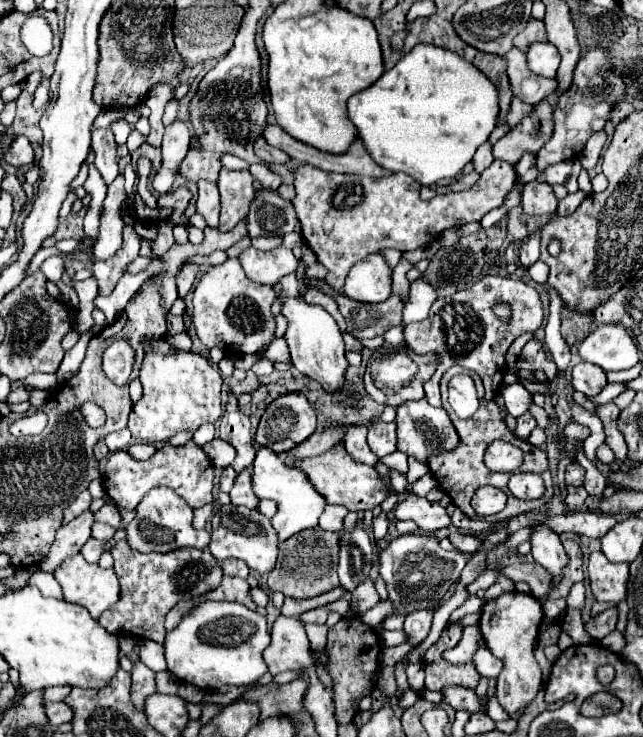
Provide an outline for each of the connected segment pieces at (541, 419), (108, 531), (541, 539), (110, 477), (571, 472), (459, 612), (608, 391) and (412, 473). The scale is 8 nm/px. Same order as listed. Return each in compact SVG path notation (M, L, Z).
M532 402L529 408L529 413L535 418L539 427L544 430L549 427L549 417L543 407L540 407Z
M95 522L93 524L93 530L91 530L91 536L97 538L97 540L111 540L115 534L115 530L107 524L101 524L101 522Z
M537 522L533 524L533 534L529 542L531 542L531 554L535 562L547 568L553 576L561 576L563 566L567 564L567 554L561 546L559 534L555 534L547 524Z
M189 440L187 444L177 446L177 448L171 444L163 444L145 462L137 462L127 452L119 450L109 458L109 462L105 466L103 484L107 488L107 494L119 506L123 506L127 510L133 510L141 502L141 498L155 486L173 488L191 508L199 508L199 506L213 502L213 494L211 494L211 490L213 490L213 466L211 466L207 454L193 440Z
M571 462L571 464L567 464L567 468L565 468L565 480L567 480L569 484L581 486L583 476L585 476L585 470L583 470L583 466L581 466L579 462Z
M471 594L471 596L465 600L465 604L459 606L459 608L451 614L451 620L457 620L457 618L461 618L461 616L465 616L465 614L471 614L471 612L479 612L481 606L483 606L483 598L479 598L477 594Z
M607 384L603 390L601 390L601 394L597 394L595 398L593 398L593 402L597 402L597 404L607 404L607 402L611 402L613 398L617 398L621 392L625 392L627 390L627 384Z
M409 458L409 474L407 474L407 480L409 480L409 484L413 484L413 482L417 482L421 476L425 476L425 474L429 474L429 466L425 464L425 462L419 462L417 458Z

